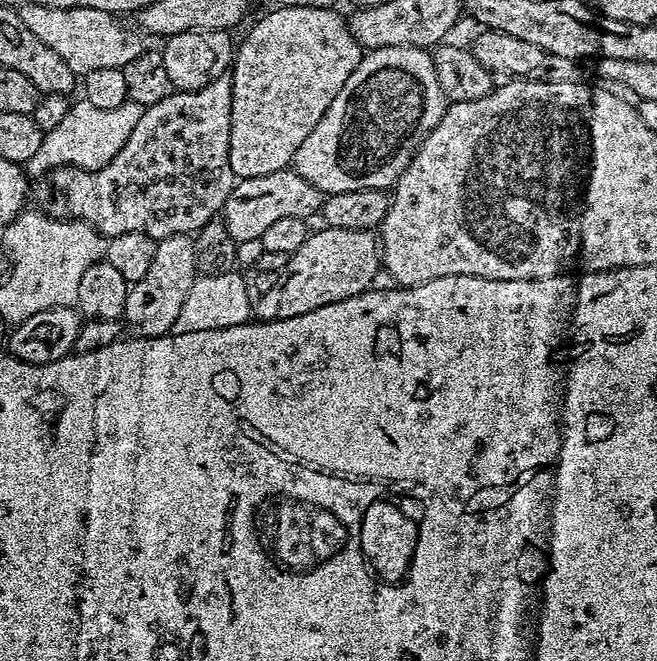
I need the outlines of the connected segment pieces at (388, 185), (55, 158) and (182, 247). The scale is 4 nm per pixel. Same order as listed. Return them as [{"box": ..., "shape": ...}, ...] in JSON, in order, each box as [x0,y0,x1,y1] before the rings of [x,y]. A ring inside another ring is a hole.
[{"box":[291,46,449,196],"shape":[[[386,46],[365,51],[354,74],[346,78],[346,86],[342,86],[334,102],[330,102],[330,110],[326,110],[322,122],[318,122],[318,126],[314,126],[302,141],[302,146],[298,146],[298,154],[294,154],[291,167],[320,193],[328,196],[342,194],[346,190],[391,189],[406,166],[410,166],[414,154],[434,126],[442,122],[449,103],[438,82],[438,70],[434,70],[429,49]]]},{"box":[26,99,144,173],"shape":[[[77,99],[66,110],[62,122],[54,126],[54,130],[45,132],[42,146],[38,146],[34,158],[30,158],[26,168],[29,173],[47,173],[53,168],[86,168],[95,170],[106,166],[122,146],[126,146],[126,138],[130,138],[134,126],[138,126],[138,118],[142,118],[144,107],[138,102],[128,100],[115,110],[101,110],[99,106],[90,106],[86,99]]]},{"box":[123,234,197,336],"shape":[[[174,234],[159,241],[149,272],[128,289],[123,323],[127,327],[129,324],[137,336],[169,335],[174,322],[178,322],[182,302],[186,302],[186,294],[190,294],[190,286],[194,286],[197,275],[196,241],[191,235]]]}]

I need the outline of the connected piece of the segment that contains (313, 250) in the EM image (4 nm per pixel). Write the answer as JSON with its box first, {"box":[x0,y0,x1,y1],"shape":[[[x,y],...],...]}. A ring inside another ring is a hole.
{"box":[255,226,382,319],"shape":[[[320,226],[317,232],[316,229],[309,231],[306,242],[289,256],[276,285],[266,290],[266,294],[255,297],[255,319],[298,318],[298,314],[310,314],[310,310],[318,310],[318,306],[354,298],[371,289],[374,274],[378,274],[381,267],[382,253],[375,231]]]}

